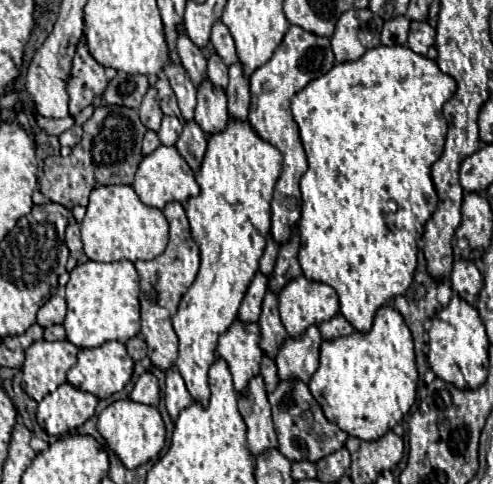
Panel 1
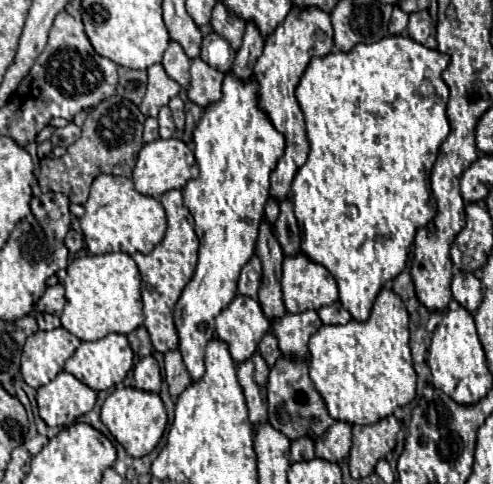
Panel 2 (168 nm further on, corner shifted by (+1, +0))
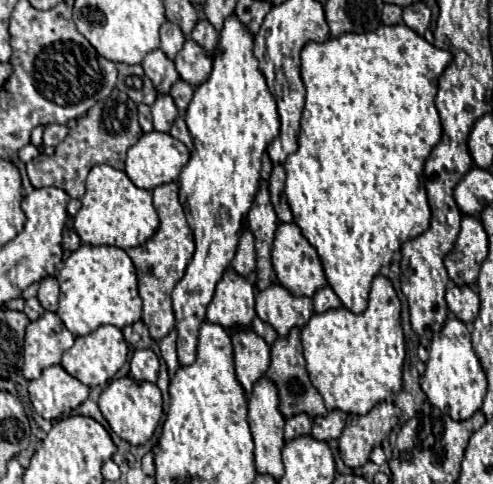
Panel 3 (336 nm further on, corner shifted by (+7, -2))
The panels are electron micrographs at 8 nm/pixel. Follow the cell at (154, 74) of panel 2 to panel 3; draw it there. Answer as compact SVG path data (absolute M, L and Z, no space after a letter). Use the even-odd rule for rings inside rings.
M156 48L144 56L142 68L148 74L148 78L152 78L154 86L160 90L160 94L168 94L170 86L180 78L174 62L160 48Z

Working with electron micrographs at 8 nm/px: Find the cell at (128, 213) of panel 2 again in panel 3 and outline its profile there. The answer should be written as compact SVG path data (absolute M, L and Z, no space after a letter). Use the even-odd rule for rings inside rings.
M108 164L94 166L86 178L86 194L82 198L82 208L74 216L74 228L82 244L110 244L124 250L140 246L158 228L158 214L152 206L152 192L134 186L124 170L116 170Z

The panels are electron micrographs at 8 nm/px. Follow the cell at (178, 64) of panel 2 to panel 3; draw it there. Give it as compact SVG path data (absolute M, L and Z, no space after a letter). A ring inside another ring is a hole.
M166 20L160 26L160 48L168 54L168 58L174 58L178 54L180 46L184 46L184 42L186 42L186 36L178 24Z

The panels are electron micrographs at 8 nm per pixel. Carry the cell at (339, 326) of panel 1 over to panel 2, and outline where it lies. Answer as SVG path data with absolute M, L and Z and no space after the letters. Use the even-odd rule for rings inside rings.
M334 302L330 306L320 308L318 316L320 316L320 320L324 324L348 324L352 320L352 316L348 314L348 310L344 310L340 302Z

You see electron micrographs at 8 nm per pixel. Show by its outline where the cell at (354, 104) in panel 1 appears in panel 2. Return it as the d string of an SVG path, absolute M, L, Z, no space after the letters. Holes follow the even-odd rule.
M386 36L374 44L356 44L350 52L332 52L324 58L314 58L310 66L306 68L298 88L296 88L296 100L304 112L306 122L306 136L310 142L310 154L306 164L296 172L292 182L292 202L294 212L298 218L298 226L302 228L302 254L308 256L312 262L322 264L338 282L340 290L340 302L342 306L352 314L354 320L366 322L372 310L372 304L378 296L378 292L384 288L386 282L394 280L404 268L410 254L410 246L414 242L414 234L418 228L426 226L436 216L436 200L430 200L430 170L434 166L434 160L438 156L438 150L442 142L446 140L450 132L450 124L446 118L446 104L448 104L448 86L442 80L442 72L448 66L448 56L430 50L408 36Z

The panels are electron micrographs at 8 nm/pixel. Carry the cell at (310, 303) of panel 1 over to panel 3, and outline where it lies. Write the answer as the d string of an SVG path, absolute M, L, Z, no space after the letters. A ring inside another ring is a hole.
M280 222L272 242L272 266L278 276L278 282L296 296L312 296L318 288L326 286L326 276L322 270L320 256L316 248L302 236L300 228L294 222Z

